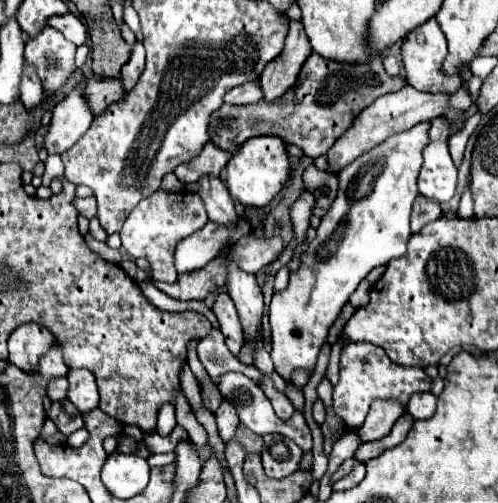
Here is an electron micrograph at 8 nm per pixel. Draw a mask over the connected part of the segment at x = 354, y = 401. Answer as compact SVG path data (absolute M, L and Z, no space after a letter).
M346 343L340 357L340 379L334 387L334 411L348 429L360 429L374 399L396 399L406 405L414 393L430 391L432 379L418 367L400 367L390 361L386 351L366 343Z

